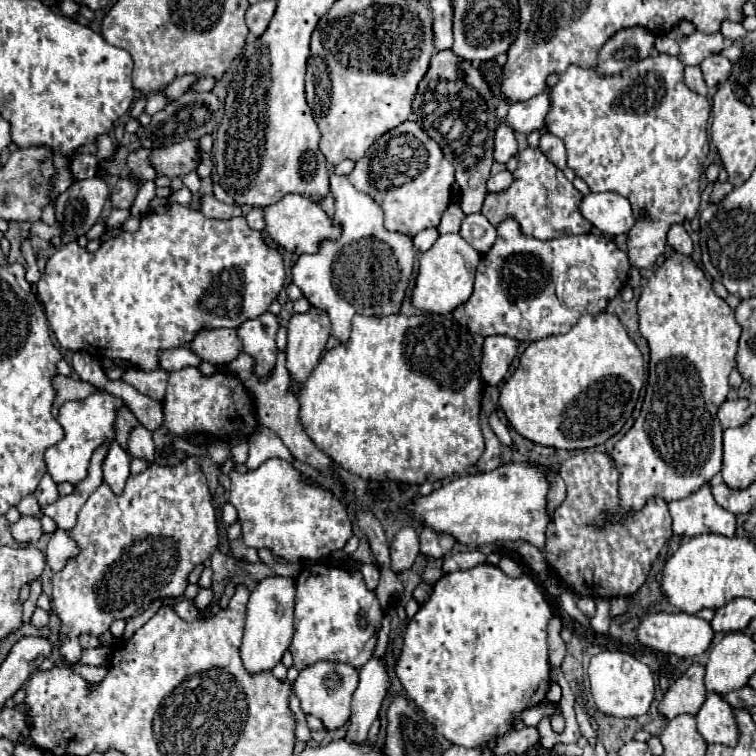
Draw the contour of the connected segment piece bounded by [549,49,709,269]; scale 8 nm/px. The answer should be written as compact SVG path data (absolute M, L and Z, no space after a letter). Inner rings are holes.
M653 49L653 53L631 65L631 69L619 73L619 75L613 75L613 77L601 77L597 75L593 69L581 69L577 65L571 65L557 81L557 85L549 91L549 97L551 97L551 113L549 113L549 131L557 137L561 137L565 141L565 147L567 147L567 165L577 173L577 177L581 177L589 187L591 191L615 191L623 197L629 199L629 203L633 205L633 211L635 211L635 227L629 231L629 241L627 241L627 247L629 247L629 257L631 257L631 265L637 267L637 269L645 269L645 267L651 267L657 259L657 255L663 253L665 249L665 243L667 243L667 229L673 225L673 223L683 223L685 219L693 219L699 211L699 203L701 203L701 191L699 191L699 181L701 181L701 175L703 175L703 161L707 159L707 153L709 153L709 141L707 141L707 119L709 119L709 101L707 97L703 95L697 95L695 91L687 89L687 85L683 83L683 63L679 57L671 57L671 55L661 55ZM639 211L647 211L649 213L649 219L639 219Z

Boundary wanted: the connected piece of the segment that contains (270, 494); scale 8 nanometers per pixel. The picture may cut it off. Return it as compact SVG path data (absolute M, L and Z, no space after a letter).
M227 459L221 471L231 479L231 497L229 503L237 509L239 513L239 523L241 523L241 535L251 549L271 549L275 557L281 557L285 561L297 561L297 559L311 559L319 561L321 555L327 555L331 551L343 549L347 539L351 537L351 519L347 515L345 505L337 495L333 495L329 489L307 483L291 463L283 459L269 459L265 461L259 469L247 471L247 473L237 473L233 463Z

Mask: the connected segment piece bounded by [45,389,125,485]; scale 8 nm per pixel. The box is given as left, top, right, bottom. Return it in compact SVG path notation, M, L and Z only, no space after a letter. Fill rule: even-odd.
M101 389L83 401L67 401L61 405L57 419L65 429L65 437L63 437L63 441L59 441L57 445L51 445L45 451L47 473L53 477L55 483L69 481L75 485L87 475L87 467L89 467L93 451L103 441L115 439L115 415L121 405L125 405L121 399L109 395L107 391L101 391Z

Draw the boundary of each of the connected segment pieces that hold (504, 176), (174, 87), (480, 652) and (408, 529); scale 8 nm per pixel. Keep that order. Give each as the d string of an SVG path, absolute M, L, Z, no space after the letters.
M505 169L505 171L489 177L489 181L487 181L487 191L489 191L489 193L501 193L501 191L505 191L505 189L511 185L511 181L513 181L513 175Z
M187 75L187 77L179 77L179 79L175 79L165 91L163 91L163 95L169 99L169 101L177 101L183 93L185 93L185 89L195 81L197 77L193 77L193 75Z
M487 563L467 571L447 573L435 583L431 597L409 621L395 673L409 699L415 701L425 713L425 719L447 741L467 749L481 747L495 735L507 733L515 713L545 699L551 685L547 659L547 623L551 617L553 613L543 593L527 575L513 579Z
M405 525L391 543L391 569L403 573L411 569L415 557L419 555L419 537L411 525Z

